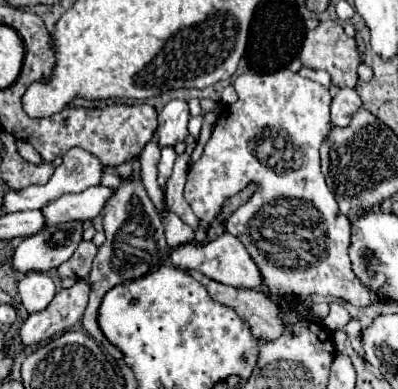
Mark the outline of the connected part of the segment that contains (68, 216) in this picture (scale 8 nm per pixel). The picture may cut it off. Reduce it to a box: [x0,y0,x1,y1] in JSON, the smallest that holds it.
[45,186,113,226]

